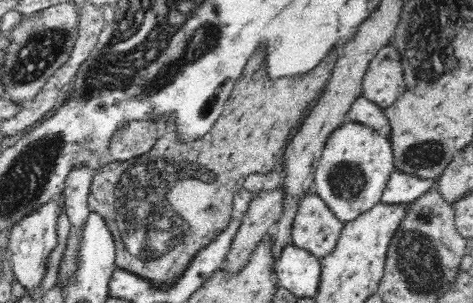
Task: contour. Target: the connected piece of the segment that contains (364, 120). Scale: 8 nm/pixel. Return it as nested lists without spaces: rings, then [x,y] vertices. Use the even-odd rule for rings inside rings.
[[[362,95],[358,96],[350,105],[347,121],[362,123],[365,126],[377,129],[387,137],[390,137],[390,131],[392,131],[385,111]]]

